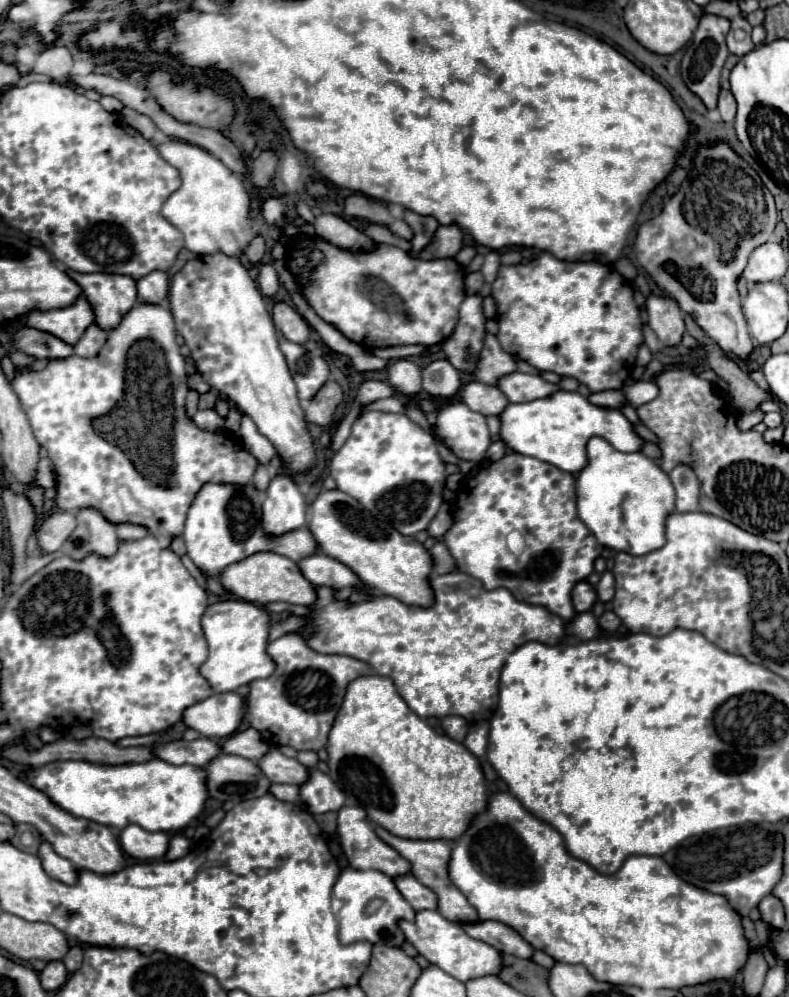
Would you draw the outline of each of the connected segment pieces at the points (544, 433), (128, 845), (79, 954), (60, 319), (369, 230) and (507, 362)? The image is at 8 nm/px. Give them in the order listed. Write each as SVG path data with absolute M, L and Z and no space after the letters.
M555 392L549 398L525 402L525 404L509 404L501 418L501 440L519 454L527 454L557 466L559 470L577 474L581 466L585 466L585 442L589 438L599 436L605 438L613 448L621 452L639 452L643 446L643 438L635 432L633 424L623 416L621 410L609 410L593 406L579 392Z
M129 824L121 830L121 848L139 860L165 858L169 850L169 834L165 832L147 832L137 824Z
M73 946L73 948L67 952L67 956L63 958L65 968L69 970L69 974L73 974L73 972L77 970L77 966L81 966L81 960L83 960L83 950L81 950L81 946Z
M79 296L79 300L67 308L49 312L35 310L25 322L25 326L37 326L37 330L49 330L49 334L57 334L57 338L69 342L69 346L77 344L77 338L81 338L89 324L93 324L93 310L85 296Z
M367 224L367 226L363 226L363 230L365 230L365 234L371 236L377 244L391 244L391 246L397 246L397 248L401 248L401 250L405 250L405 252L411 250L411 242L409 242L409 240L393 234L393 232L391 232L389 228L385 228L385 226Z
M487 334L485 348L477 362L477 372L473 374L473 378L477 382L495 386L499 382L499 378L503 378L505 374L513 374L515 370L517 370L517 366L513 362L513 358L509 354L505 354L505 350L501 350L497 336Z

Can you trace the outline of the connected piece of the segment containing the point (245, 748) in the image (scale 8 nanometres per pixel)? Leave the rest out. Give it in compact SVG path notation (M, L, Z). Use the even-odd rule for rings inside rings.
M247 728L243 732L233 734L223 742L223 752L225 754L237 754L249 760L259 760L269 752L269 744L257 734L257 730Z

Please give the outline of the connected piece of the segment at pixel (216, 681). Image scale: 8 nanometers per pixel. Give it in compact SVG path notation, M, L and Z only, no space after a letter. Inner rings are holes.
M221 600L207 608L201 624L209 644L209 658L201 666L201 674L209 680L215 692L231 692L253 680L269 678L277 668L267 654L273 620L265 608L245 600Z

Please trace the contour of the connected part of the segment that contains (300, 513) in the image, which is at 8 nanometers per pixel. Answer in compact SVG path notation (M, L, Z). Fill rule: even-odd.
M279 474L271 480L267 488L267 498L263 502L261 526L269 536L281 536L291 530L303 528L307 518L307 504L297 484Z

